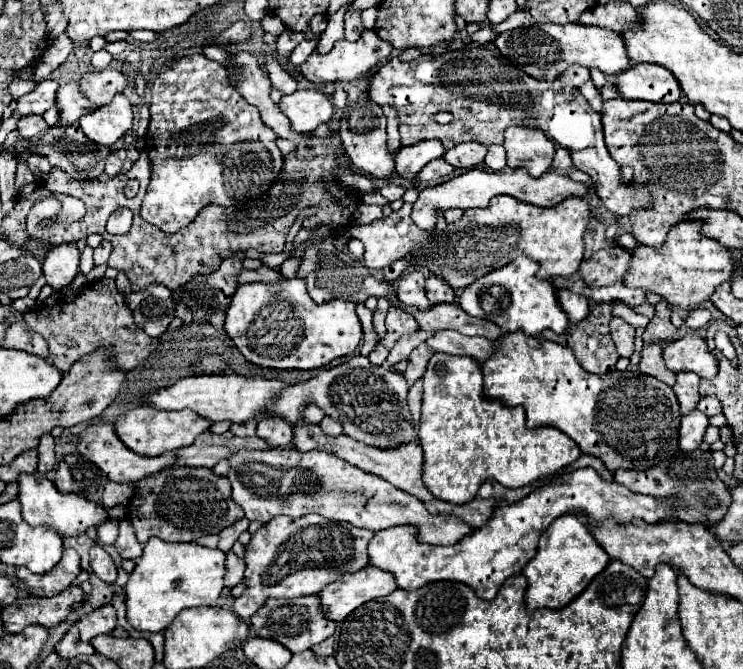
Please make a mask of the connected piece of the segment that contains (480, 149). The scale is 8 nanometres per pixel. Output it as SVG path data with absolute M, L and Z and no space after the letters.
M459 143L457 147L449 149L443 157L453 167L471 169L471 167L479 167L483 163L485 153L487 153L487 147L481 143Z

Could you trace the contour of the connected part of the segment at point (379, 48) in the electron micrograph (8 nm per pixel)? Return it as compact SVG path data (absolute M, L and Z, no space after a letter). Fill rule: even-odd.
M365 29L361 33L361 37L357 41L337 41L335 47L327 53L327 55L317 55L313 53L303 65L301 65L301 73L305 79L309 79L311 83L349 83L361 77L367 77L371 69L375 69L377 65L381 65L381 61L389 61L391 57L391 45L387 45L387 41L379 41L379 37L375 37L375 33L371 29Z

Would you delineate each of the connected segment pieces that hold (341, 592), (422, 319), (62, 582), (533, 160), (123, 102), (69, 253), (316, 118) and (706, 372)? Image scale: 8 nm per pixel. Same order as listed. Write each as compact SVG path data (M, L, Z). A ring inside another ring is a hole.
M365 567L357 573L347 573L339 581L327 585L321 595L321 607L333 621L343 621L359 605L389 595L397 589L393 573L379 567Z
M393 297L391 305L411 311L411 315L415 315L415 319L419 321L419 327L423 331L433 333L433 331L441 331L441 329L453 329L463 335L481 335L491 341L497 341L503 337L503 331L499 329L499 325L495 325L493 321L487 321L487 319L467 315L455 303L451 303L451 305L441 303L441 305L435 305L433 309L423 311L423 313L419 313L419 309L411 309L411 307L401 305L401 301L397 297Z
M67 547L63 551L59 565L55 565L55 569L43 573L43 575L35 575L27 567L19 567L17 579L19 579L21 589L27 589L31 595L53 597L53 595L59 595L61 591L65 591L79 573L81 573L79 555L75 549Z
M509 127L503 145L507 149L507 165L515 169L525 167L529 175L535 177L549 171L555 157L553 141L549 141L537 127Z
M117 93L111 103L83 115L79 127L93 143L113 147L133 127L133 105L125 93Z
M75 243L57 245L47 251L43 259L43 275L47 285L55 291L63 291L79 273L79 249Z
M317 89L283 95L279 107L289 117L291 127L297 133L313 131L317 125L329 123L333 117L331 101L327 99L327 95L323 95Z
M689 333L663 349L665 367L673 373L693 371L701 379L713 379L717 375L717 359L709 353L701 335Z

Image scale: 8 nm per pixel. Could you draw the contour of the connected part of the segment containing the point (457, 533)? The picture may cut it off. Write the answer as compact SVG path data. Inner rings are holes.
M295 447L275 449L241 449L229 457L231 471L229 481L233 487L233 499L243 507L249 521L269 523L275 515L301 517L309 513L323 515L335 521L347 521L355 527L369 531L381 531L393 525L417 525L419 541L433 545L453 545L471 533L471 527L457 521L457 517L433 515L425 509L423 501L393 487L373 473L365 473L359 467L347 465L347 461L325 451L299 451Z

